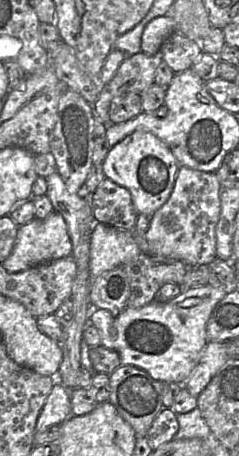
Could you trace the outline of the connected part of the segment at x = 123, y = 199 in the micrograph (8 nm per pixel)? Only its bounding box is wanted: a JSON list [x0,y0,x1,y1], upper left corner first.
[89,177,139,231]

